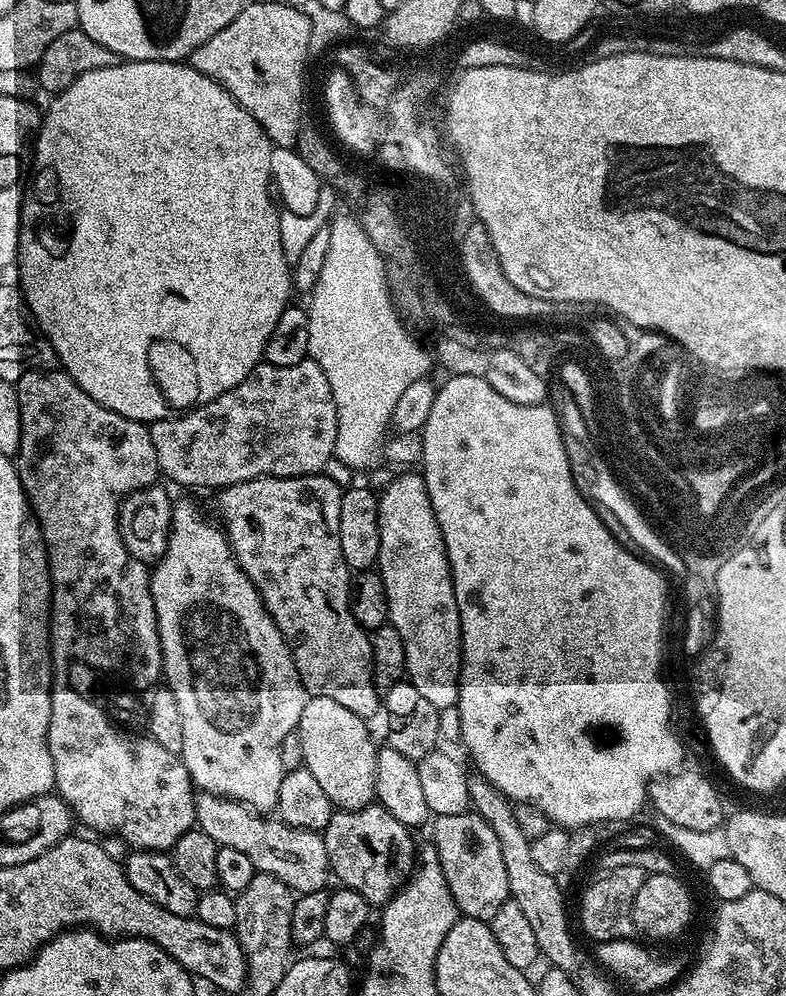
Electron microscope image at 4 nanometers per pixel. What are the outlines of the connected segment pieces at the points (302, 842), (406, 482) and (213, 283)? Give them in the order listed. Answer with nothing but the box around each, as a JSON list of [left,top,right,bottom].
[[196,792,330,893],[376,470,462,710],[18,60,294,422]]

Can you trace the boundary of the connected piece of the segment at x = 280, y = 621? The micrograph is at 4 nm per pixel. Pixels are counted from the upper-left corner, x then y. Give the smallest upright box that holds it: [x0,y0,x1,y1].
[219,474,382,718]

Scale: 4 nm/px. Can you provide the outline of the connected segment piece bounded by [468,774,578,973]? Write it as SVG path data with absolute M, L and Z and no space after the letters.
M472 774L468 777L468 799L471 807L494 830L498 846L502 850L502 862L506 865L508 895L522 906L526 919L538 938L538 946L543 959L553 968L561 968L571 973L577 967L576 944L572 941L572 932L568 929L568 912L564 909L564 892L559 879L545 874L530 854L532 842L522 834L518 822L514 819L513 801L506 799L502 790L498 790L485 776Z

